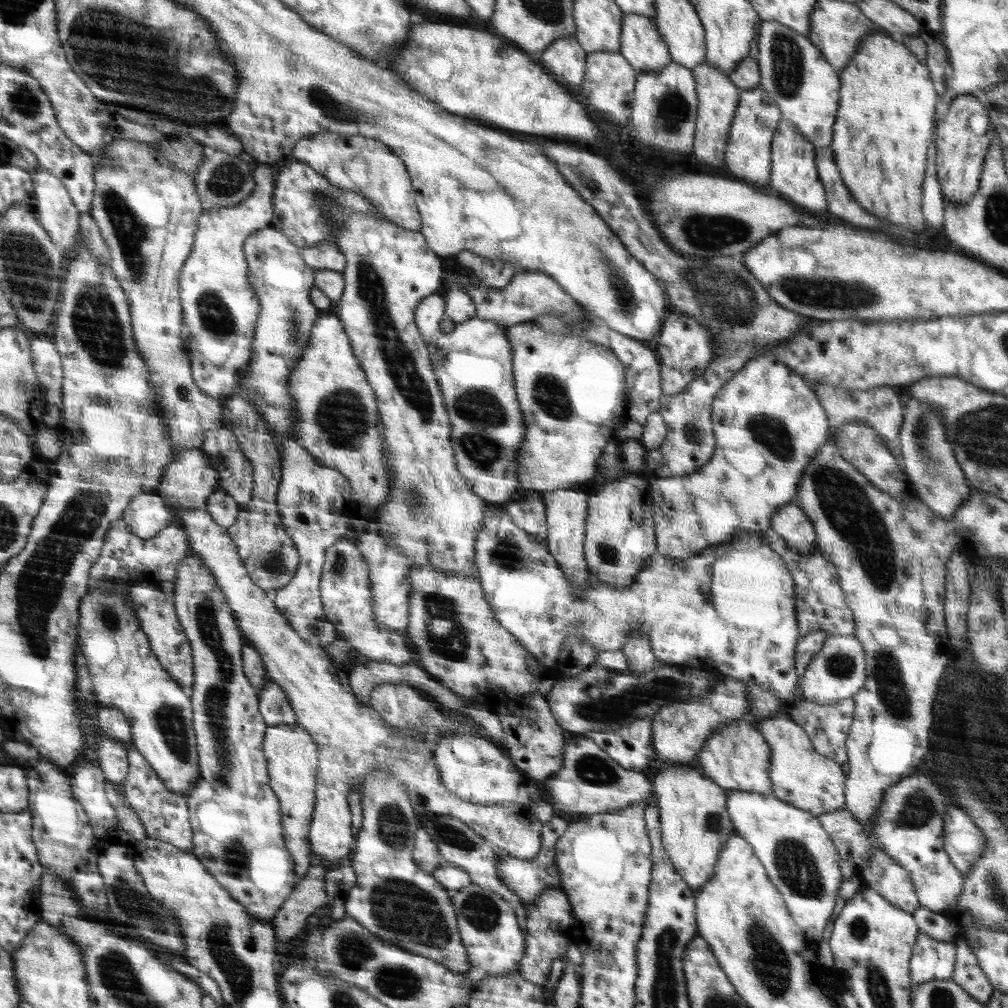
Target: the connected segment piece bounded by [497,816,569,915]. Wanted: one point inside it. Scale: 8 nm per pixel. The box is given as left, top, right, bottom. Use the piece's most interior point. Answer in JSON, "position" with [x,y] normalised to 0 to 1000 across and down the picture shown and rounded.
{"position":[524,872]}

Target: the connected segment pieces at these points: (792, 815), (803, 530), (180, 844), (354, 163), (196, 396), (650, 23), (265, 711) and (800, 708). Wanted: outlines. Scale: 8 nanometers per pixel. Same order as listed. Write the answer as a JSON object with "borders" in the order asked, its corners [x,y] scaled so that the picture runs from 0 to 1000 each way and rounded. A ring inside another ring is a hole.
{"borders":[[[[723,784],[722,807],[726,813],[729,825],[734,827],[740,835],[744,836],[747,843],[752,843],[752,851],[760,855],[759,863],[764,863],[763,871],[772,875],[772,883],[780,887],[779,898],[784,899],[784,907],[792,911],[792,919],[806,936],[815,933],[815,925],[825,911],[827,897],[835,879],[835,867],[833,867],[833,851],[829,845],[830,838],[826,835],[821,824],[813,819],[813,813],[804,805],[796,804],[794,801],[786,800],[784,797],[776,796],[765,788],[752,788],[746,785]]],[[[782,500],[772,506],[766,524],[788,546],[803,550],[803,538],[808,538],[807,518],[800,514],[799,507],[790,500]]],[[[132,737],[128,738],[127,742],[130,763],[123,777],[124,788],[139,809],[139,813],[143,814],[147,829],[150,832],[172,836],[173,839],[183,843],[191,842],[191,820],[188,812],[187,792],[181,787],[169,785],[160,770]]],[[[323,130],[296,140],[288,157],[311,166],[313,170],[323,176],[327,183],[360,192],[387,220],[405,228],[418,227],[418,211],[414,207],[413,187],[408,184],[402,160],[397,154],[391,153],[384,143],[372,137]]],[[[113,138],[109,141],[111,149],[110,157],[112,162],[103,162],[96,166],[95,178],[96,178],[96,188],[94,191],[94,197],[92,200],[92,207],[87,211],[80,213],[80,236],[85,238],[83,242],[89,242],[89,249],[93,250],[93,253],[97,254],[97,259],[110,263],[117,273],[120,284],[123,285],[125,292],[128,294],[129,302],[132,309],[132,320],[134,323],[135,333],[137,336],[137,347],[140,349],[140,354],[144,357],[145,363],[149,369],[149,379],[151,379],[154,388],[156,389],[157,395],[160,396],[159,405],[162,407],[162,418],[166,423],[164,427],[170,438],[172,438],[172,445],[174,446],[174,456],[178,455],[180,450],[188,446],[196,446],[200,442],[204,429],[208,426],[222,426],[222,415],[220,413],[220,405],[218,401],[212,397],[212,394],[208,391],[204,391],[198,384],[195,383],[194,377],[191,373],[188,373],[188,357],[187,353],[183,351],[183,347],[179,347],[181,343],[181,304],[179,304],[178,294],[178,275],[179,268],[185,260],[185,256],[190,249],[190,242],[192,241],[192,231],[196,226],[196,215],[200,212],[202,205],[199,203],[199,195],[195,191],[195,186],[192,183],[192,176],[190,174],[179,171],[175,169],[167,160],[158,160],[154,156],[154,145],[148,141],[141,141],[137,138]]],[[[619,14],[615,54],[633,70],[657,69],[667,61],[663,44],[649,19],[636,14]]],[[[266,677],[257,686],[258,709],[267,720],[293,719],[295,708],[288,698],[287,691],[273,677]]],[[[846,691],[821,699],[812,698],[798,692],[788,697],[781,709],[791,720],[798,722],[802,726],[802,730],[812,748],[817,749],[818,752],[825,753],[835,759],[839,758],[841,754],[839,738],[846,716],[847,703],[848,696]]]]}

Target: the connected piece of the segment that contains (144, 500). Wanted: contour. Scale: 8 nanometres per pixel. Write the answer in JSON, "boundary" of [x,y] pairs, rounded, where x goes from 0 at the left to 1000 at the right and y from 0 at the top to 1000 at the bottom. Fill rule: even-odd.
{"boundary":[[[151,488],[137,491],[125,505],[122,516],[131,523],[137,534],[148,535],[155,533],[169,520],[171,510],[163,496]]]}

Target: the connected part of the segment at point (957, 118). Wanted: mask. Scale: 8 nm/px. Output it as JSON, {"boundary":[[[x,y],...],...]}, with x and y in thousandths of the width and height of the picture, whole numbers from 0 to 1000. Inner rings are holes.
{"boundary":[[[964,92],[946,97],[942,110],[935,124],[928,129],[927,143],[930,180],[936,196],[946,202],[960,203],[971,188],[975,161],[982,140],[989,135],[989,128],[981,122],[975,97],[968,98]]]}

